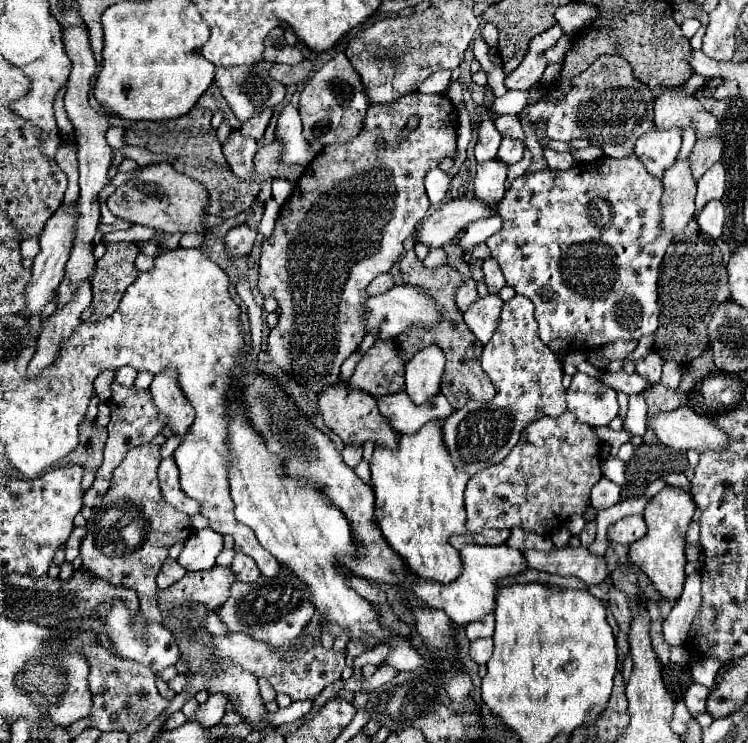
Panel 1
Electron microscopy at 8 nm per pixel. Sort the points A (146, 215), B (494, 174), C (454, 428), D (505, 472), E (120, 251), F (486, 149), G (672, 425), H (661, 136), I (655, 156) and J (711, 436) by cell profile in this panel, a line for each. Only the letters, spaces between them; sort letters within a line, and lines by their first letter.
A
B
C
D
E
F
G J
H I

